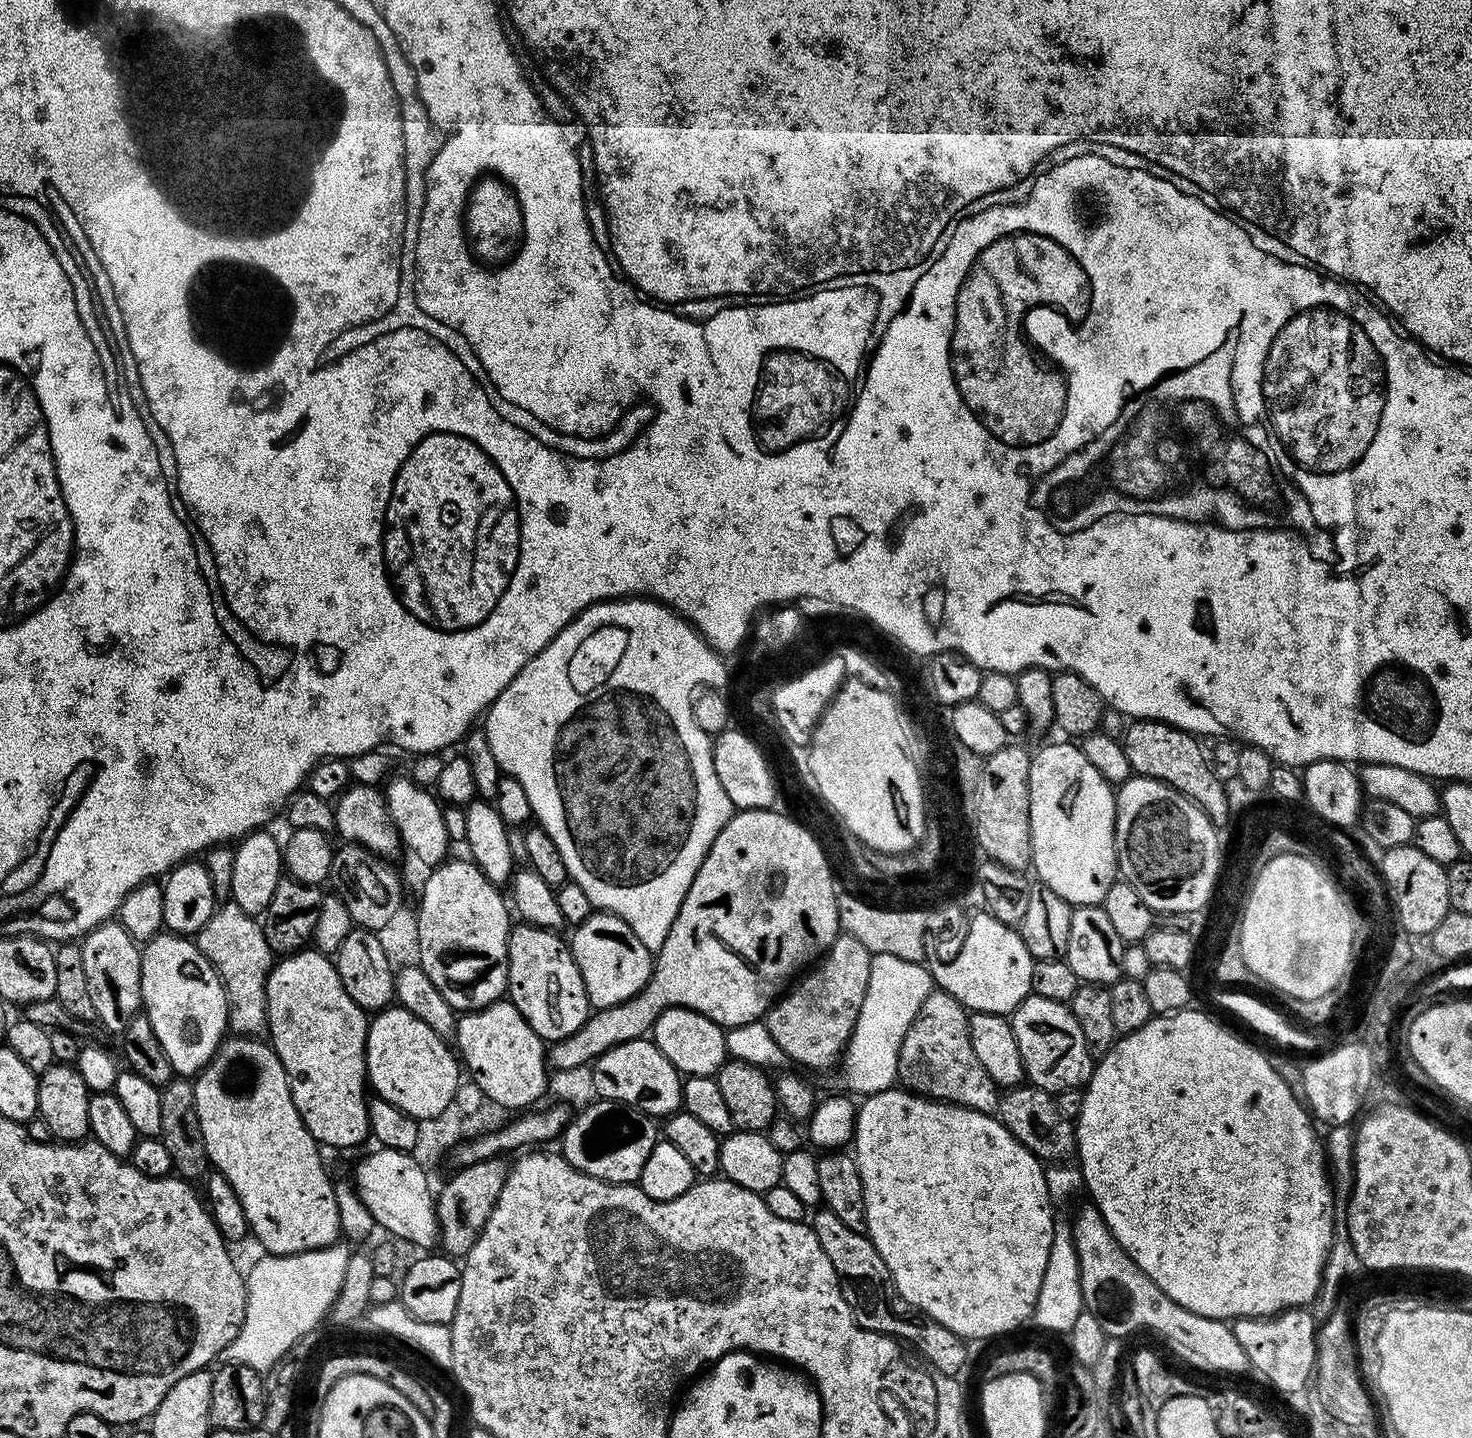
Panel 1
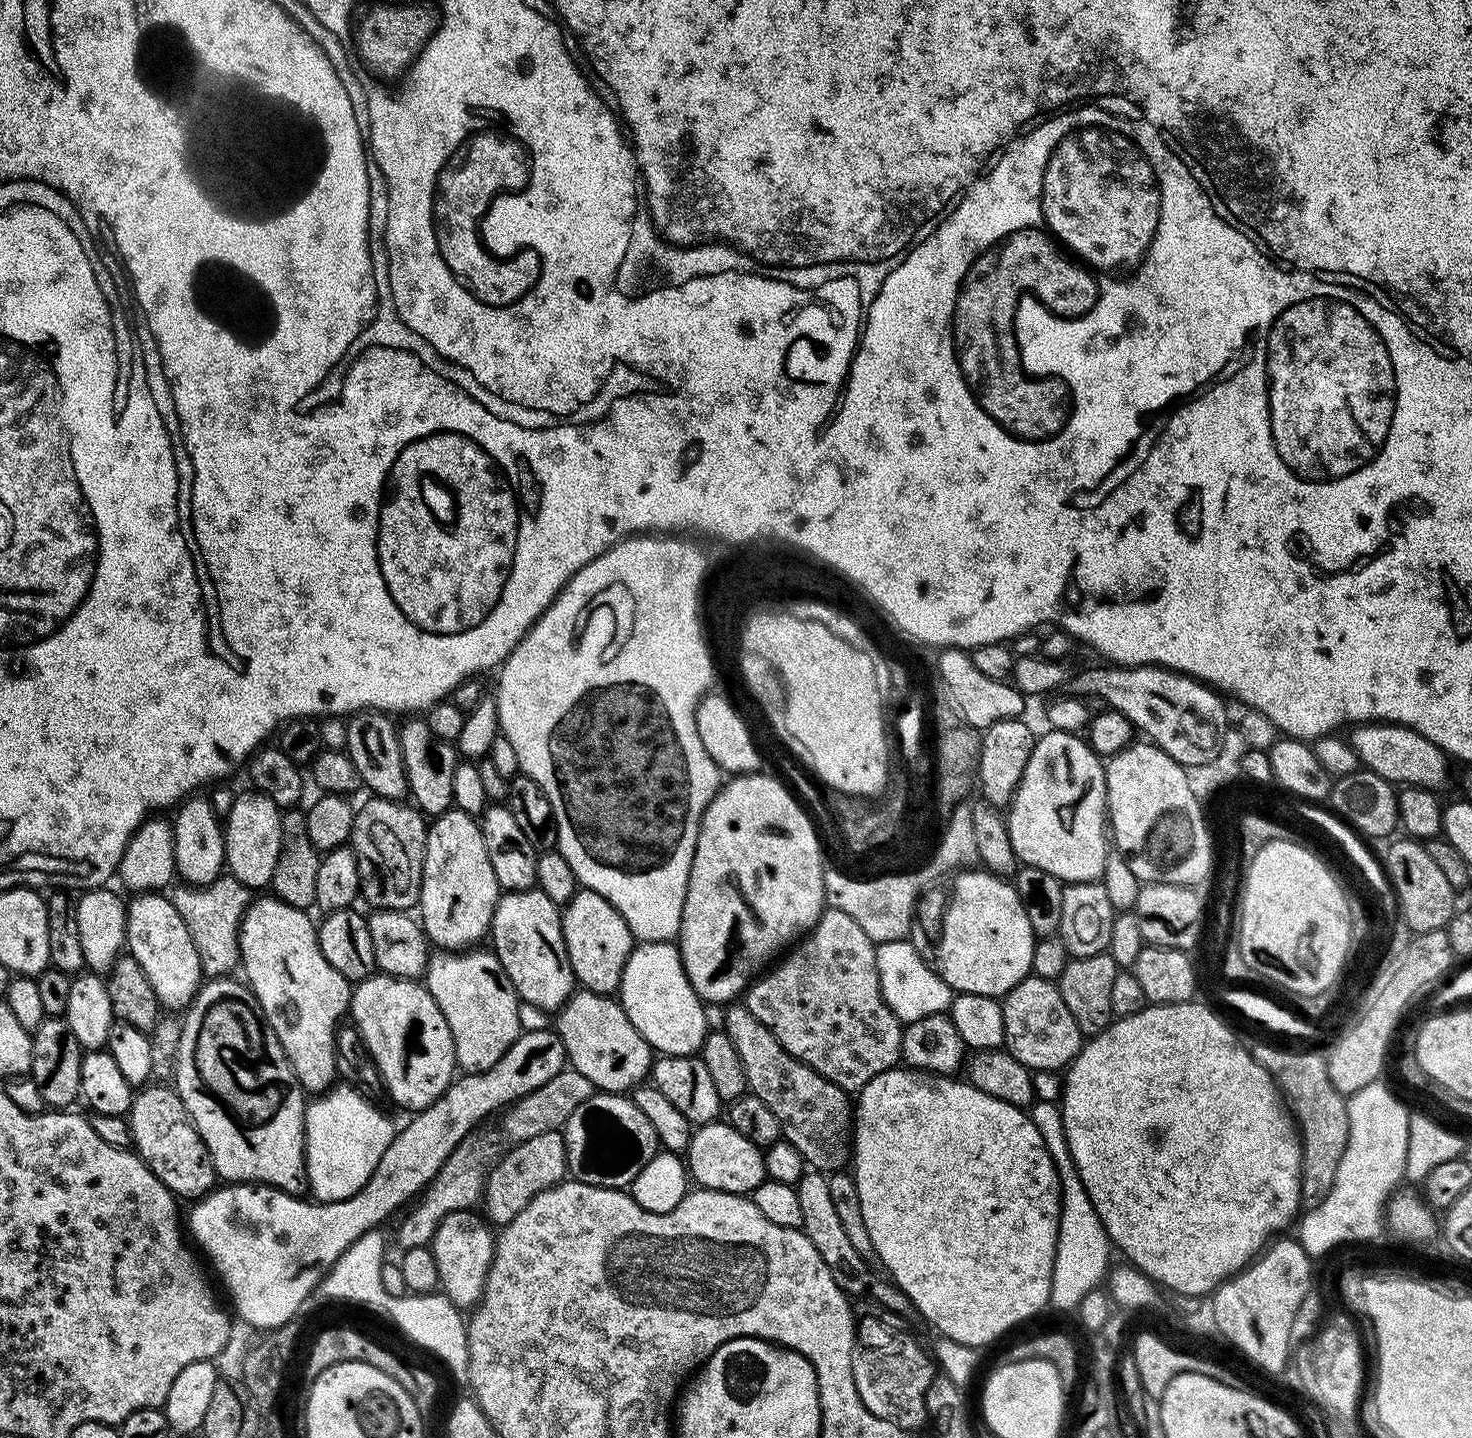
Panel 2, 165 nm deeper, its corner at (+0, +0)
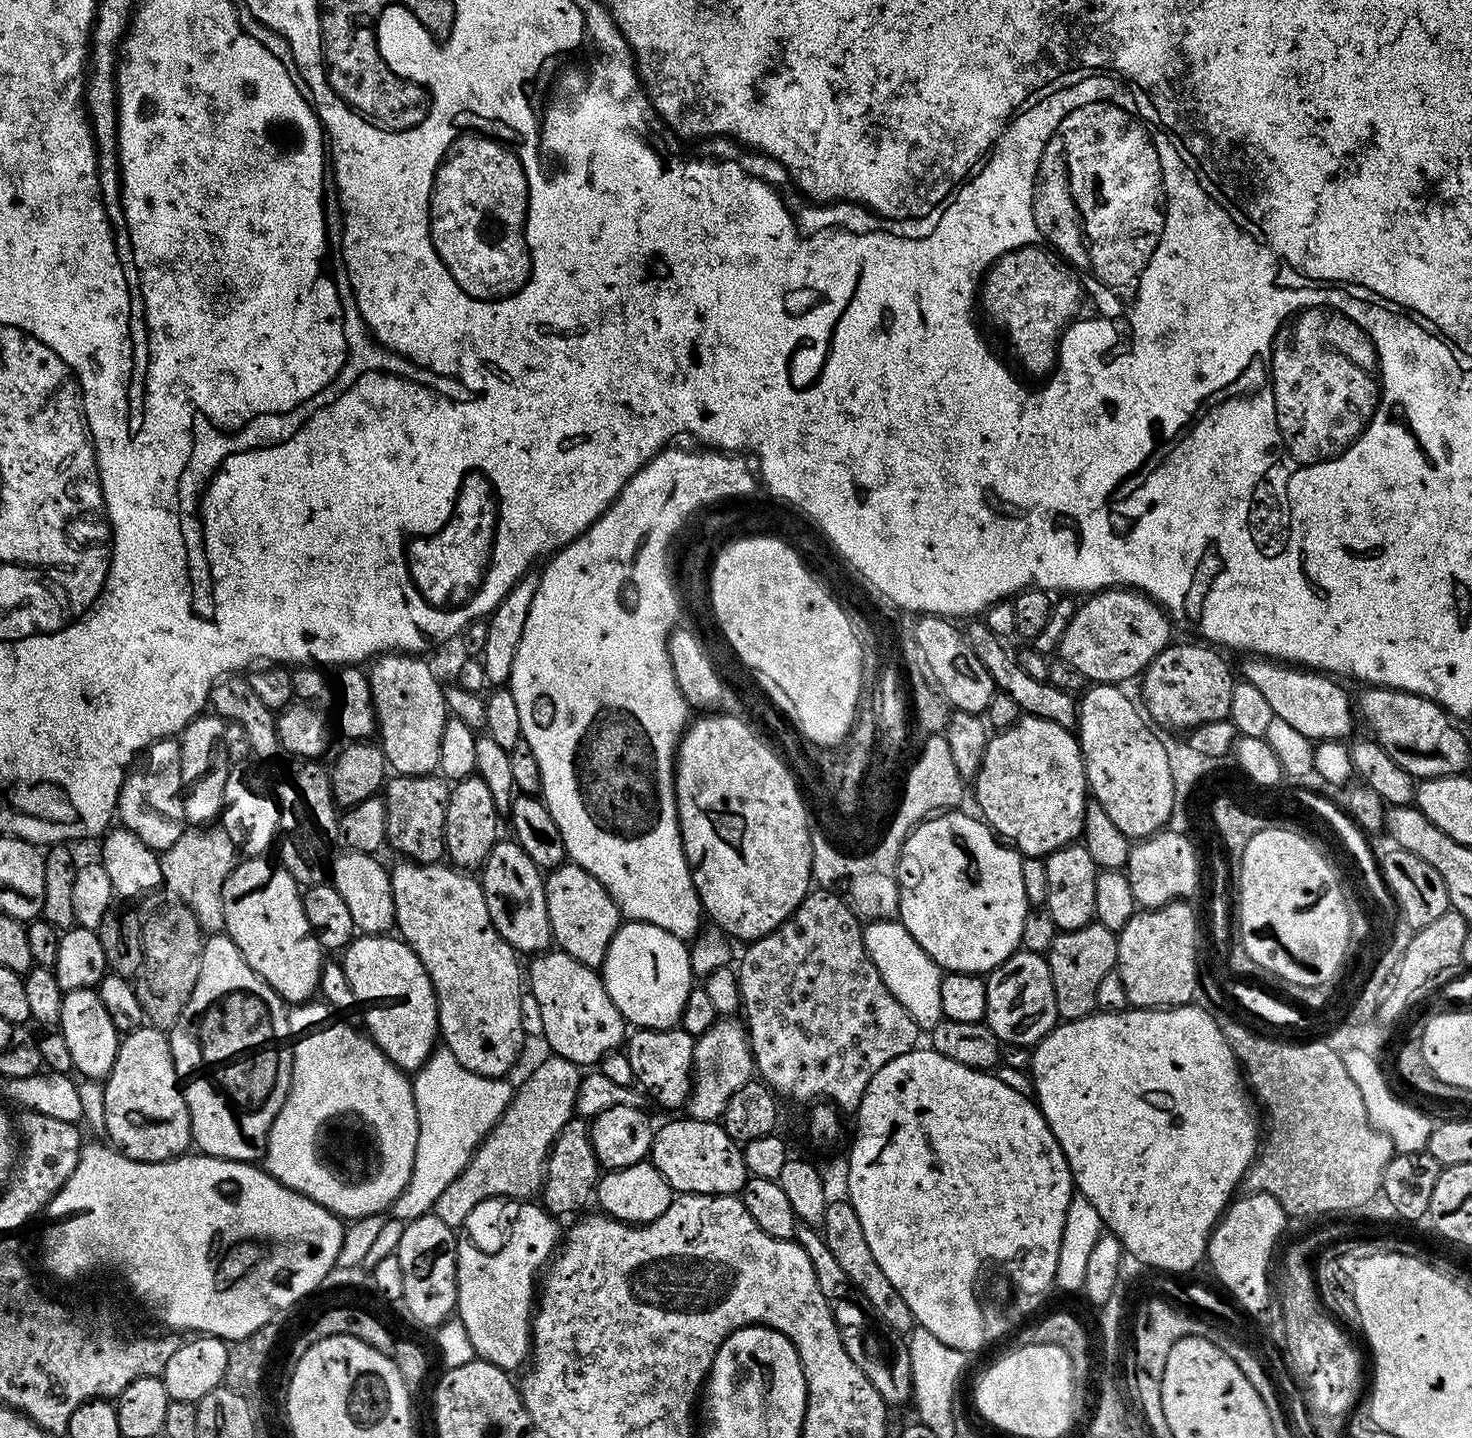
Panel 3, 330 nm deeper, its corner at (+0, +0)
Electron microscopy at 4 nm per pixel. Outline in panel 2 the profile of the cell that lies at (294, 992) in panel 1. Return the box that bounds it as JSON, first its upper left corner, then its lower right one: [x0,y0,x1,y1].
[239,894,353,1094]

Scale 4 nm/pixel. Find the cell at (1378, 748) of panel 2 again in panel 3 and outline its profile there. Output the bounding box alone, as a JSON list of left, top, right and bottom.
[1241,654,1358,742]

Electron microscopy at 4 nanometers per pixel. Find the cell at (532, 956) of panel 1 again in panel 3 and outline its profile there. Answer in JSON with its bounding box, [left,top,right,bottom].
[479,839,553,954]

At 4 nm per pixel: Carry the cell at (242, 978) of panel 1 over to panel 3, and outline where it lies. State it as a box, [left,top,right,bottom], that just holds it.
[159,826,238,933]

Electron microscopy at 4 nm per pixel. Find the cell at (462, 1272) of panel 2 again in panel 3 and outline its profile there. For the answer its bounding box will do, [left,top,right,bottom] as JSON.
[455,1196,562,1370]

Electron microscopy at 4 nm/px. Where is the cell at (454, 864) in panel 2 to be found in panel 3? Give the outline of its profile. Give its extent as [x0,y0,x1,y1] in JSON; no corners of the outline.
[444,774,498,870]

